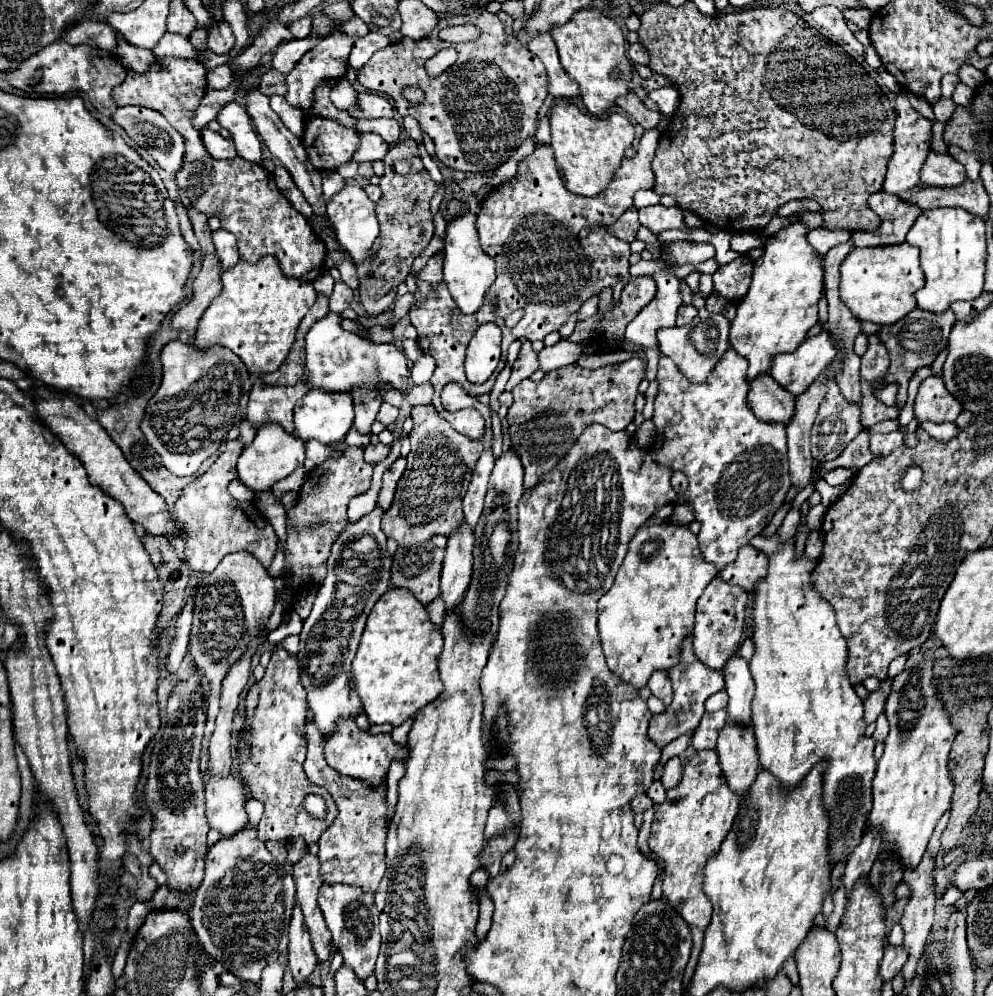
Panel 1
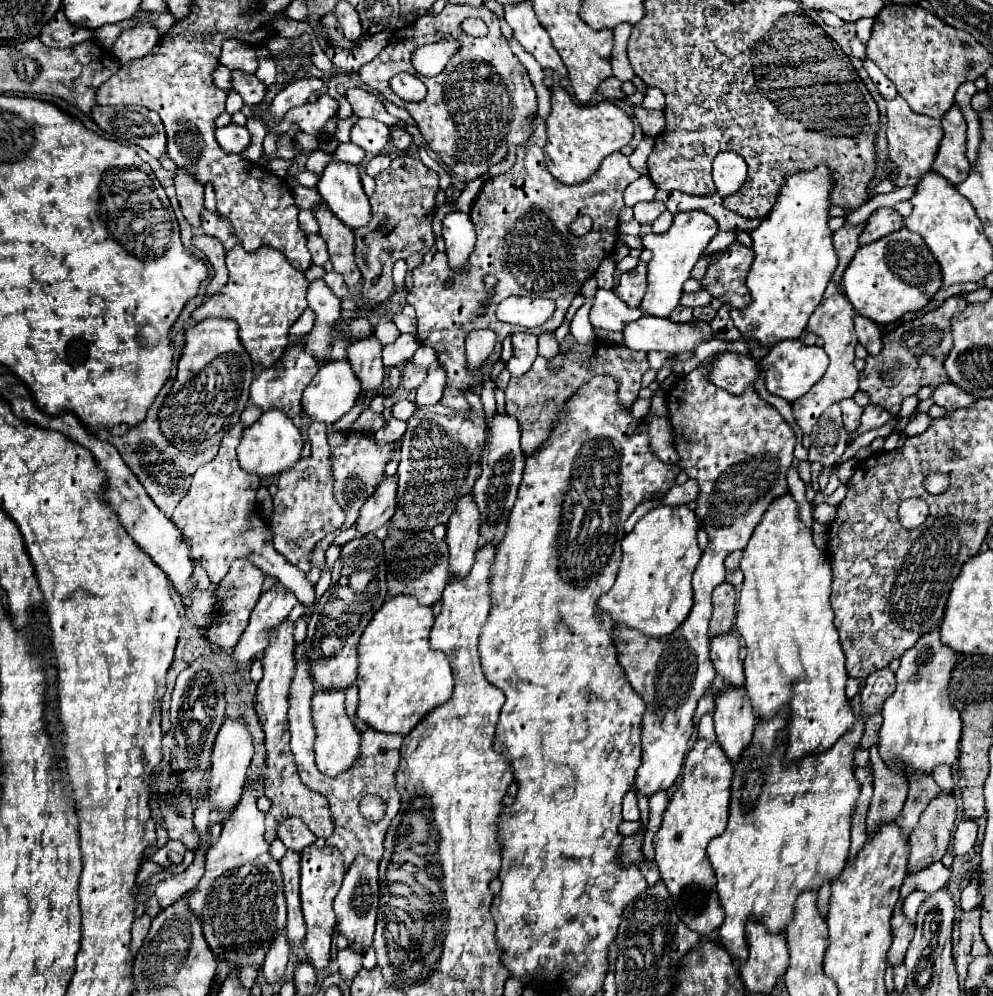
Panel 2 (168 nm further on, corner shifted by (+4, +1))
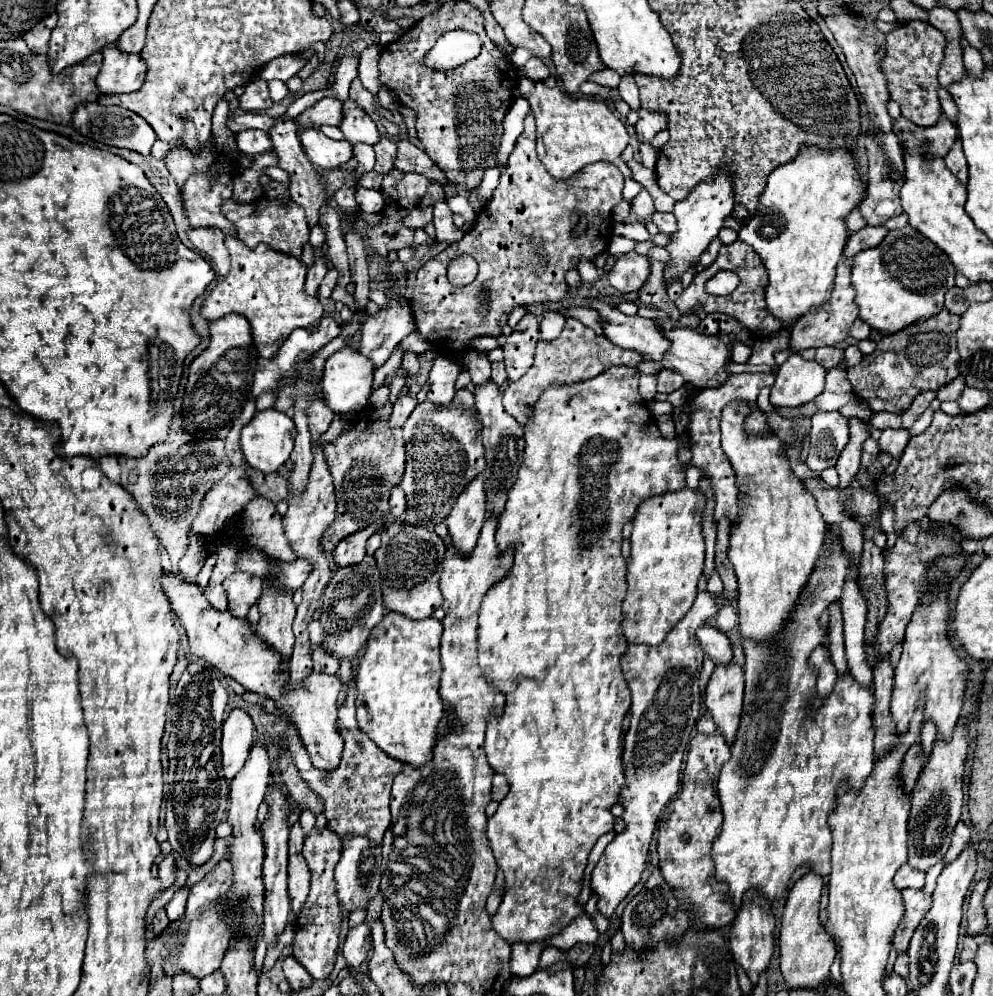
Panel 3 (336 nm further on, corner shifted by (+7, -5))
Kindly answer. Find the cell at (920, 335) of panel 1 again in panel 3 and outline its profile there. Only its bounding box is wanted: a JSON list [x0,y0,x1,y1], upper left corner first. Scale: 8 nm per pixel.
[847,311,959,415]

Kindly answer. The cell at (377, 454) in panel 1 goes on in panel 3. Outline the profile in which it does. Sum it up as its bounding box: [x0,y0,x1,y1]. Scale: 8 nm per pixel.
[389,389,417,427]

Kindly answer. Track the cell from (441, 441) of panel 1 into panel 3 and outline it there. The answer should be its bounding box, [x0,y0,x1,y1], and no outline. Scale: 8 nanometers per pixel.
[399,389,485,529]

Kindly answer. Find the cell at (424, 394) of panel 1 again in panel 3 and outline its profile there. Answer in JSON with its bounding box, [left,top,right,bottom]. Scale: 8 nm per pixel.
[401,352,420,375]

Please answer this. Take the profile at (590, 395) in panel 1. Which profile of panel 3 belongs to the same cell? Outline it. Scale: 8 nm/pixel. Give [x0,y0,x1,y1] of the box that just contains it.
[503,319,641,425]

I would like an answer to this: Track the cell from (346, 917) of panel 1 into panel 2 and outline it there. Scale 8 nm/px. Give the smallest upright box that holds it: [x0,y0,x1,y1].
[334,857,378,953]

